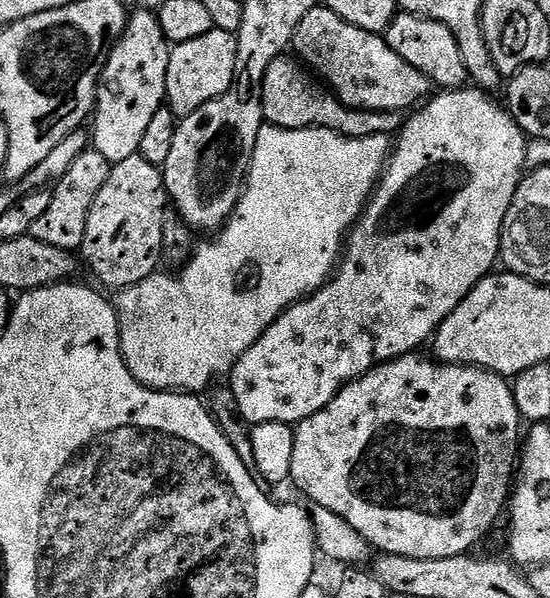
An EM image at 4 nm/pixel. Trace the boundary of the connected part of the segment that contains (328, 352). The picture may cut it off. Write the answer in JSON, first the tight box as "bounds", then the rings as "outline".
{"bounds":[229,87,529,426],"outline":[[[478,87],[439,91],[422,108],[410,114],[405,128],[398,134],[397,144],[394,146],[374,193],[371,194],[371,200],[367,202],[367,208],[363,210],[358,222],[352,225],[350,233],[345,238],[345,256],[338,262],[333,279],[311,296],[287,308],[263,332],[261,339],[257,339],[257,343],[253,343],[253,347],[249,347],[249,351],[245,351],[245,355],[241,355],[239,362],[232,367],[229,374],[231,393],[235,396],[235,405],[239,408],[240,415],[247,420],[248,426],[261,423],[285,423],[294,426],[309,415],[321,411],[349,382],[365,376],[376,365],[384,365],[387,361],[392,361],[394,357],[403,357],[406,353],[416,352],[420,348],[418,345],[423,345],[426,341],[428,344],[441,327],[443,320],[453,311],[457,311],[465,295],[469,295],[473,287],[481,283],[481,279],[491,276],[501,257],[499,248],[505,215],[509,215],[509,203],[513,203],[513,195],[517,195],[519,182],[523,180],[525,170],[528,168],[527,147],[529,144],[527,134],[521,131],[521,127],[511,118],[511,114],[500,102],[498,105],[491,97],[494,96],[490,92]]]}

